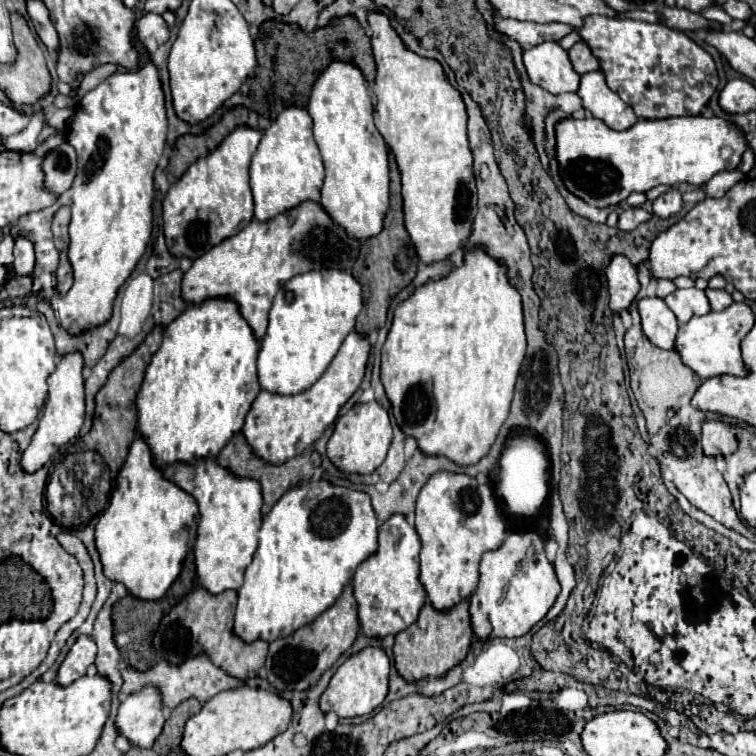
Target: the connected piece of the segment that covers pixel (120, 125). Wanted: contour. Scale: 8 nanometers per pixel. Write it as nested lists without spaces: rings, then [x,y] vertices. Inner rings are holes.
[[[152,62],[138,70],[122,70],[114,72],[108,80],[104,80],[98,88],[88,92],[78,108],[72,126],[66,132],[66,142],[78,154],[78,174],[70,190],[58,196],[58,200],[40,212],[32,212],[28,216],[18,218],[10,226],[10,236],[24,236],[34,244],[36,252],[36,268],[32,272],[32,296],[42,296],[56,314],[58,324],[72,336],[88,332],[106,324],[112,316],[112,302],[118,294],[118,288],[126,282],[126,278],[134,272],[138,260],[146,252],[146,244],[152,234],[152,200],[154,200],[154,170],[166,146],[166,110],[164,110],[164,94],[158,78],[158,70]],[[60,206],[68,206],[72,212],[70,220],[70,246],[68,246],[68,262],[74,272],[74,284],[68,294],[60,296],[56,292],[56,268],[60,260],[60,252],[54,248],[50,222],[54,212]]]

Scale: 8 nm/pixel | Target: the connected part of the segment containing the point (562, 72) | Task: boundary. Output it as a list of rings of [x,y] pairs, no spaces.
[[[542,42],[526,48],[522,54],[522,62],[530,82],[542,86],[554,96],[576,92],[580,84],[580,74],[572,72],[568,52],[556,42]]]

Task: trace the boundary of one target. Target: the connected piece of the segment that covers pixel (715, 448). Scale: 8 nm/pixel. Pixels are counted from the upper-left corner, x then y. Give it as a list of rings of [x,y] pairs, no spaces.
[[[706,420],[702,426],[702,450],[706,456],[730,456],[738,448],[738,440],[722,420]]]

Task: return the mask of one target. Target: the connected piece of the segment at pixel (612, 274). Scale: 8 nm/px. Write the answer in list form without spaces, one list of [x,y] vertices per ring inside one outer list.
[[[612,256],[610,264],[606,266],[608,278],[608,292],[610,292],[610,310],[620,312],[626,310],[640,290],[640,282],[636,276],[636,266],[630,264],[626,256]]]

